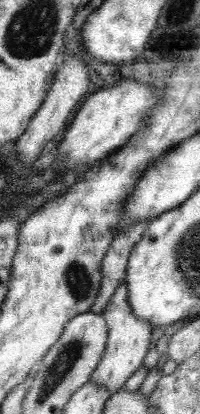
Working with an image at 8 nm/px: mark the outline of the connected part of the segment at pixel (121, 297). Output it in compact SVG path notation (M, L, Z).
M125 280L122 281L116 294L111 298L103 317L107 320L107 327L110 328L110 338L107 343L106 355L103 356L102 363L99 363L91 382L109 389L111 395L114 396L124 389L127 381L146 362L147 355L152 349L151 339L153 339L154 327L149 321L139 319L135 315L135 310L132 309L128 298L128 287Z

